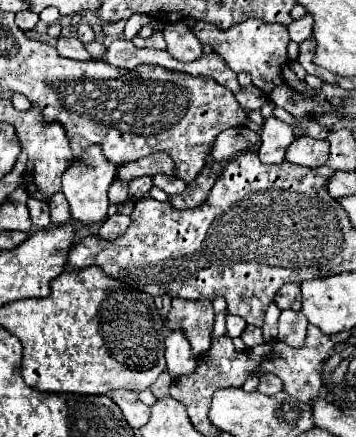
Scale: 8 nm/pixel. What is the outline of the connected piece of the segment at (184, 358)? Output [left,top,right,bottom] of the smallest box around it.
[165,330,197,378]

